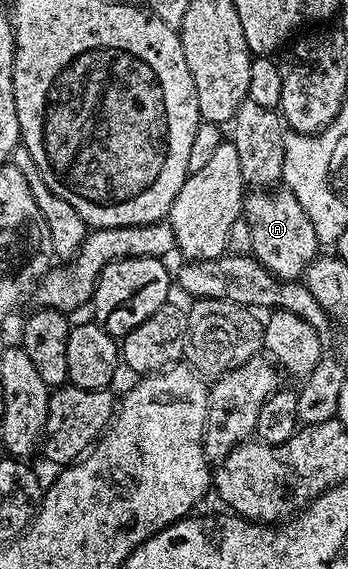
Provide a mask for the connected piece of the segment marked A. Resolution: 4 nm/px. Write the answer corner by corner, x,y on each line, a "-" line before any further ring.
275,186
270,190
251,190
243,201
242,215
253,230
253,246
250,255
261,262
281,280
299,280
307,267
320,255
321,245
309,214
301,210
301,202
287,187

